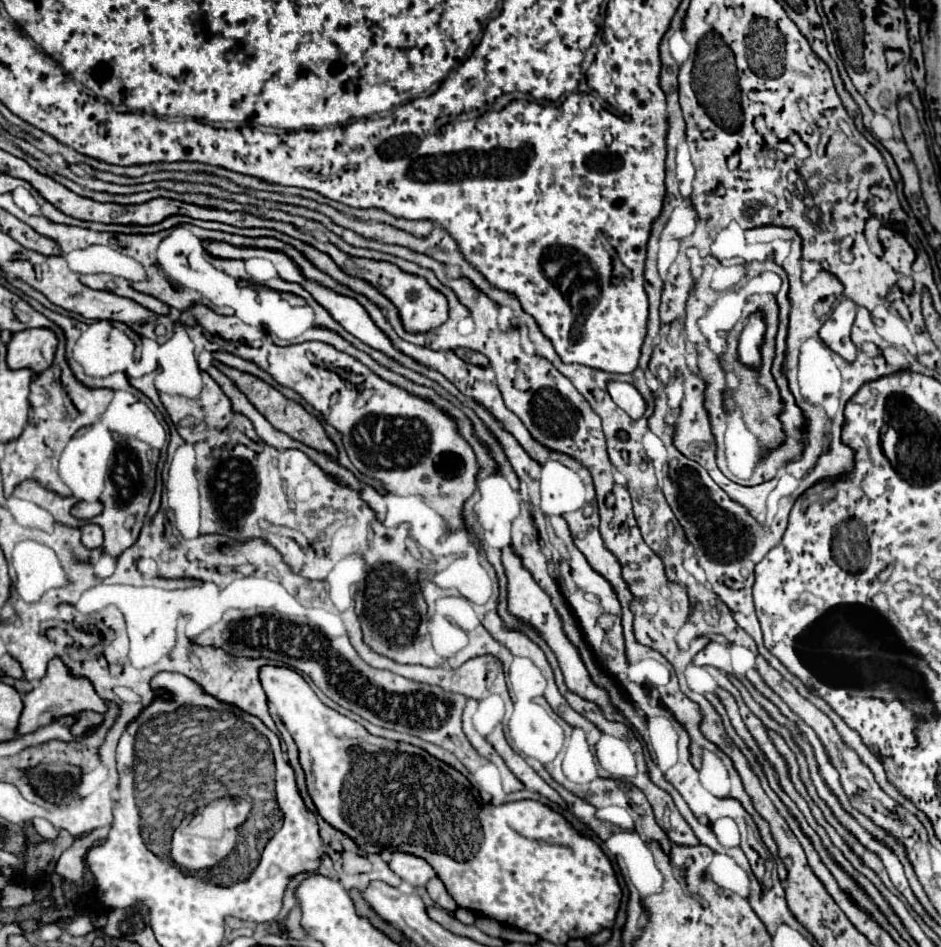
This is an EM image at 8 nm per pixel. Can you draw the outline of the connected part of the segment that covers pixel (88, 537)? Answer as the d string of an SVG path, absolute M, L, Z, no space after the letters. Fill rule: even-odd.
M88 522L88 524L84 524L84 526L80 528L80 532L82 532L82 544L84 544L88 550L102 546L102 530L100 530L100 526Z

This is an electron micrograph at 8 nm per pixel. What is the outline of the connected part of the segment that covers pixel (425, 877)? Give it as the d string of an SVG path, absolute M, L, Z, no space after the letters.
M394 852L392 860L388 864L390 864L390 870L394 874L398 874L404 882L408 882L414 888L424 886L430 878L436 876L434 868L426 860L422 860L418 856L412 856L412 854Z

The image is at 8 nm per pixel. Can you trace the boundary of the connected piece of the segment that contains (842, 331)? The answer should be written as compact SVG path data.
M846 298L834 308L830 318L820 328L820 338L824 340L824 344L846 360L854 360L856 354L856 346L850 340L850 328L854 316L856 316L856 304Z

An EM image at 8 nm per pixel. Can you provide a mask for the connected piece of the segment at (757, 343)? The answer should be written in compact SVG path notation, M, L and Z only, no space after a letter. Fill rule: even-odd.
M754 312L738 336L738 360L750 370L760 370L762 366L760 348L764 344L764 334L766 334L764 314Z

